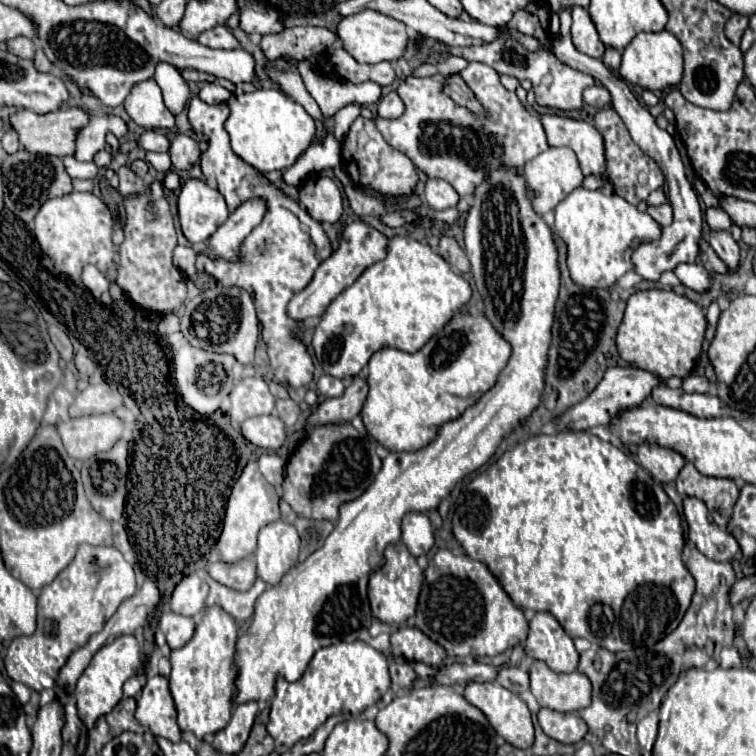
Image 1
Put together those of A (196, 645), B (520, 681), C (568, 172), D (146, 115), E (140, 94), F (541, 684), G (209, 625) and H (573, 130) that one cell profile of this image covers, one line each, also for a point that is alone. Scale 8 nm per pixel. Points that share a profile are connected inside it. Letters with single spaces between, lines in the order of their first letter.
A G
B
C
D E
F
H

